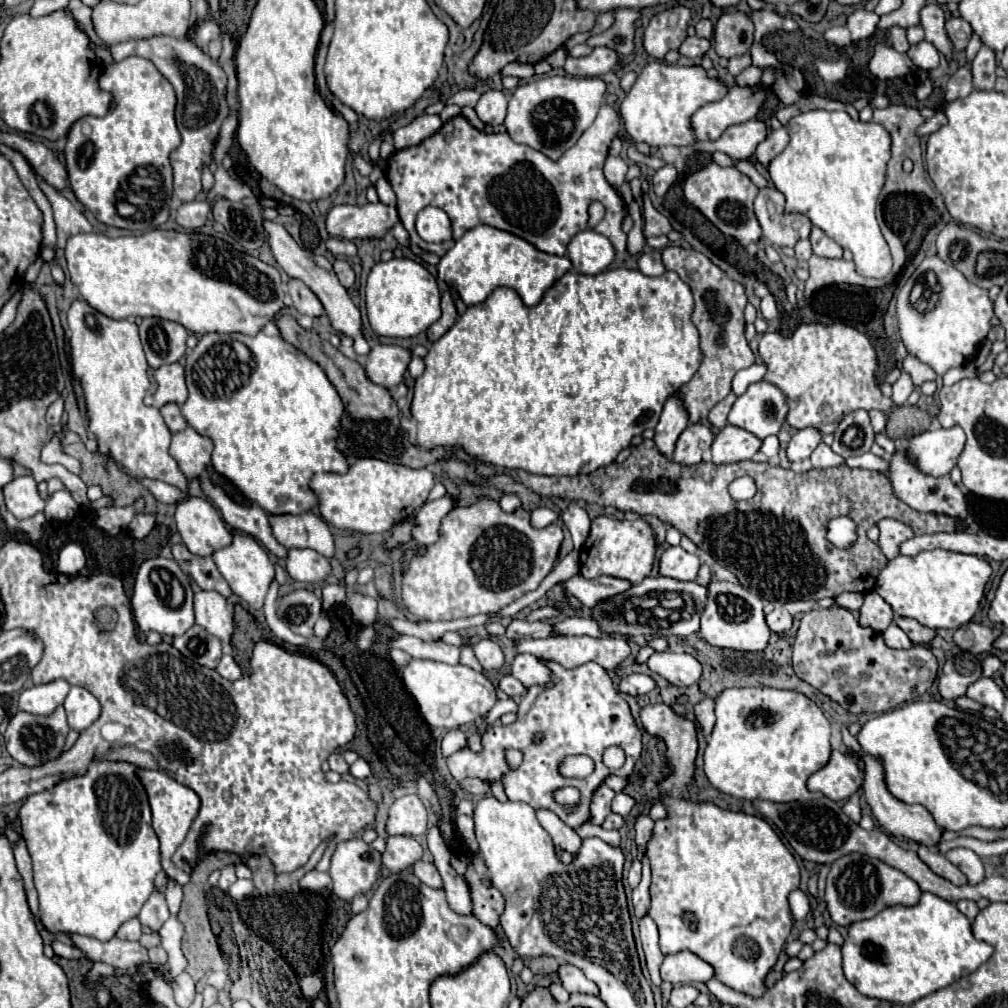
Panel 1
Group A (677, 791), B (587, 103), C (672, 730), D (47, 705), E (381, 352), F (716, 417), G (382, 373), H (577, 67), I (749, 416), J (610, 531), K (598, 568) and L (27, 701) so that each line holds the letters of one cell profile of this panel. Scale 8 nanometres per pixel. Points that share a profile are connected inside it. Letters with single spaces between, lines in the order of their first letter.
A C
B
D L
E G
F
H
I
J K

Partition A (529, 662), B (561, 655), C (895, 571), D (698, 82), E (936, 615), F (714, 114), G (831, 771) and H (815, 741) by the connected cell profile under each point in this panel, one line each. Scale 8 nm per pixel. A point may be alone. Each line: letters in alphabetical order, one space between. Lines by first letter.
A
B
C E
D
F
G
H

